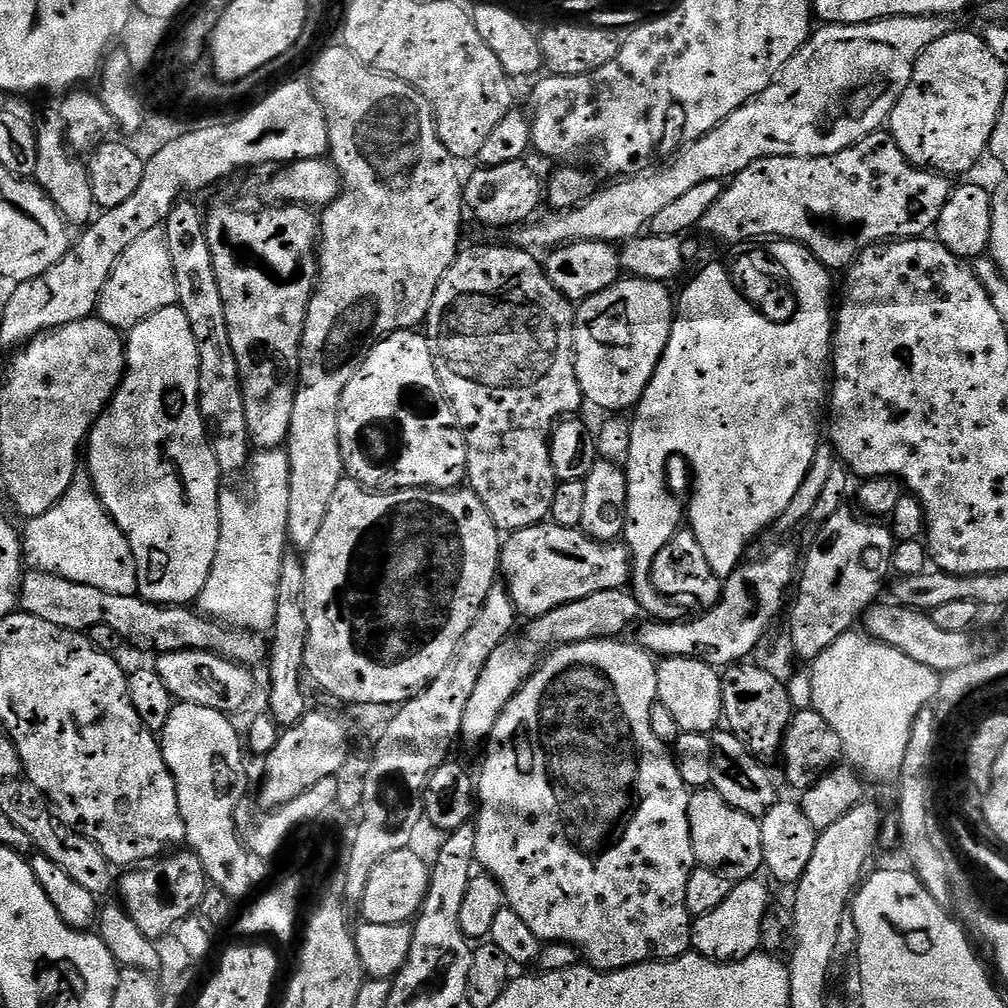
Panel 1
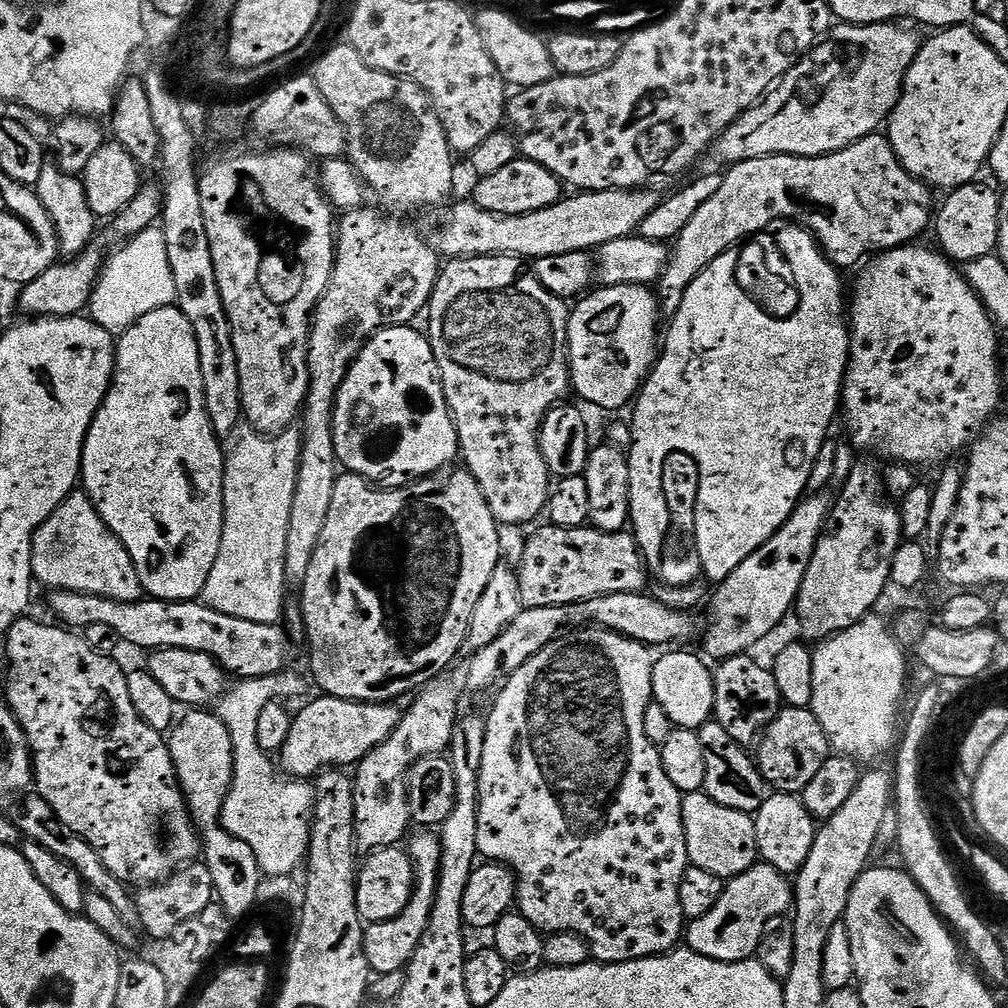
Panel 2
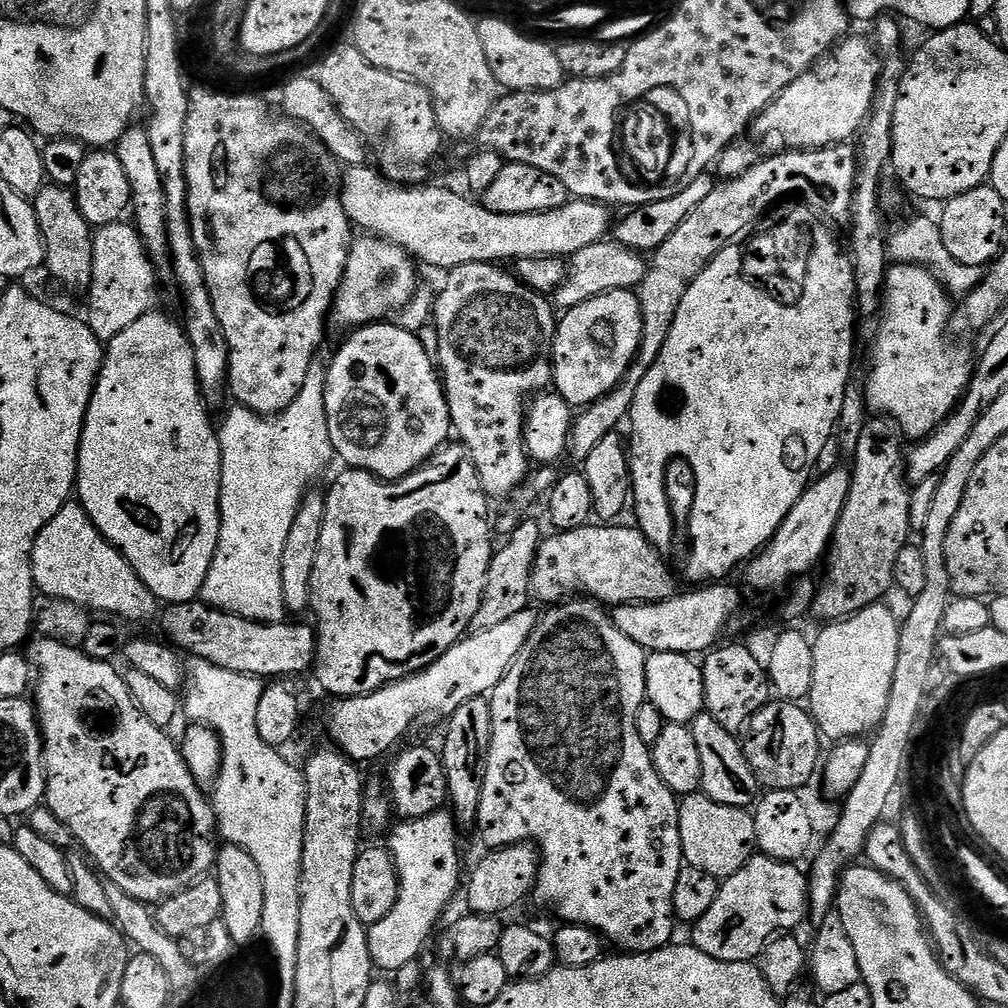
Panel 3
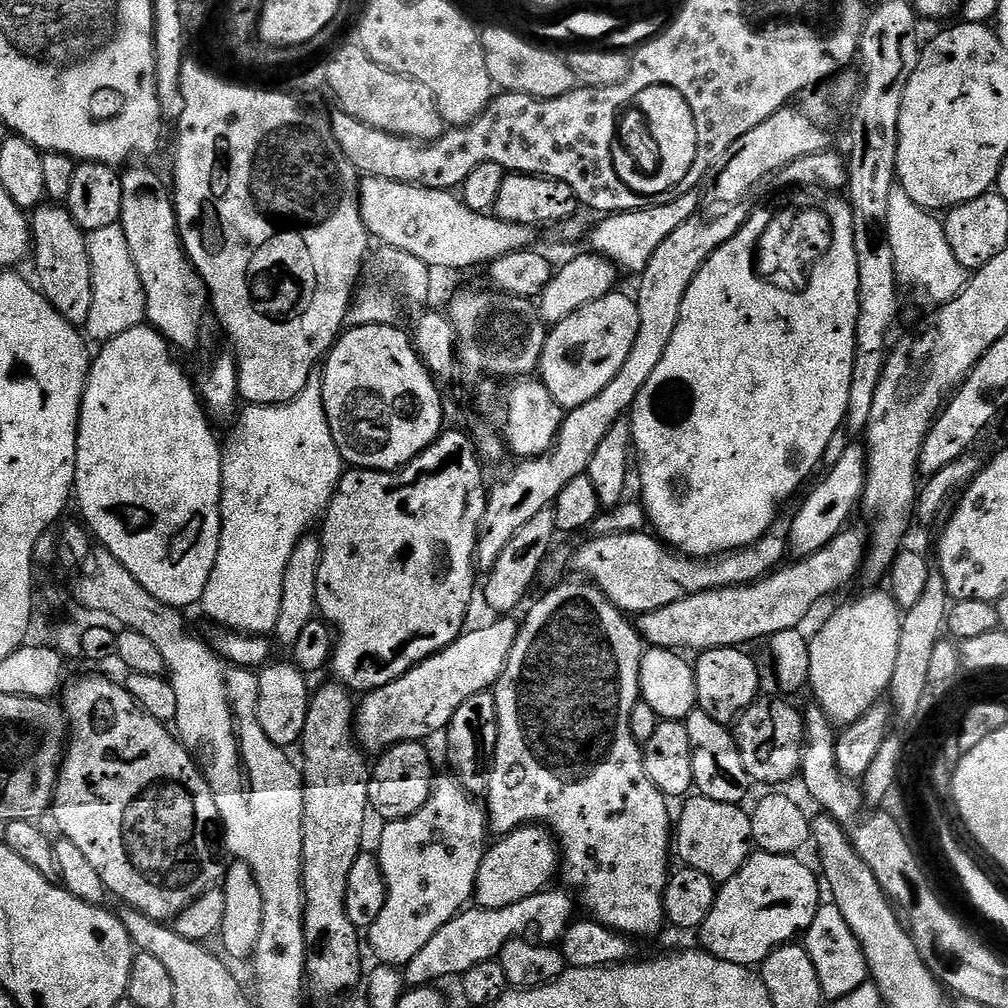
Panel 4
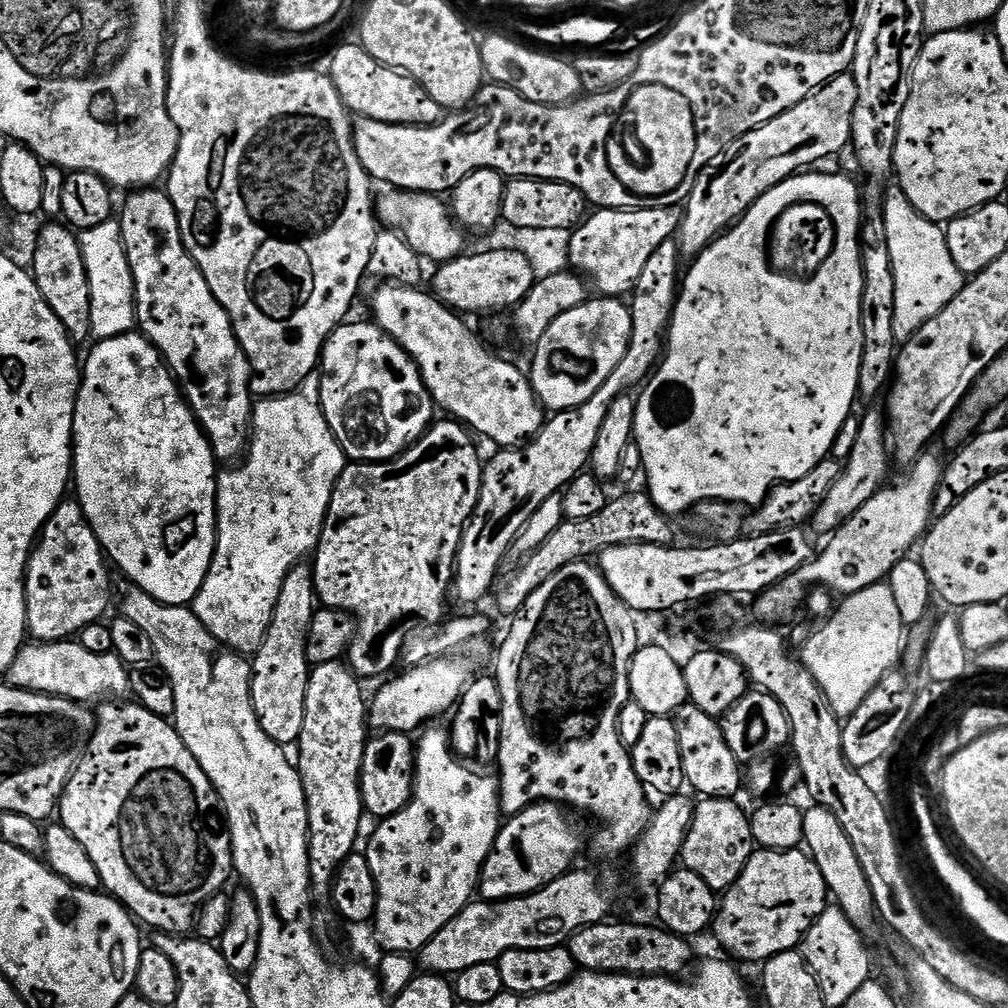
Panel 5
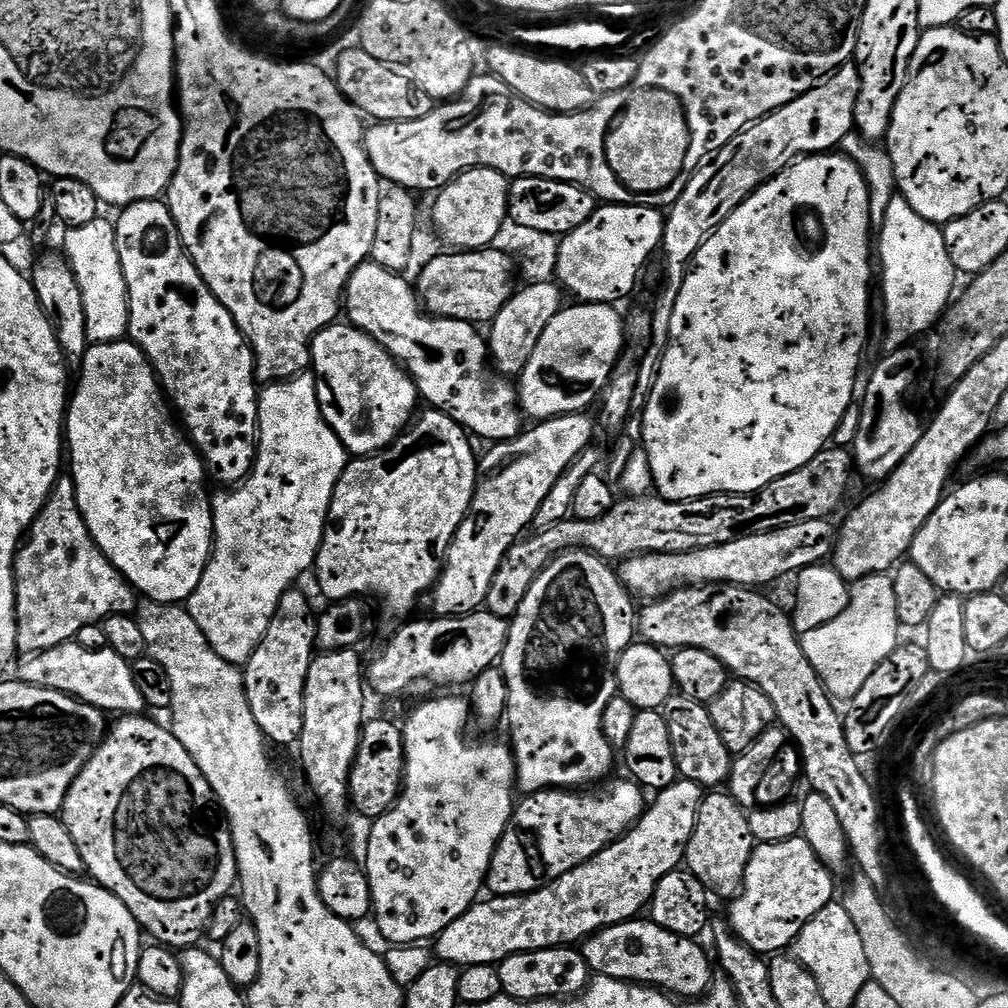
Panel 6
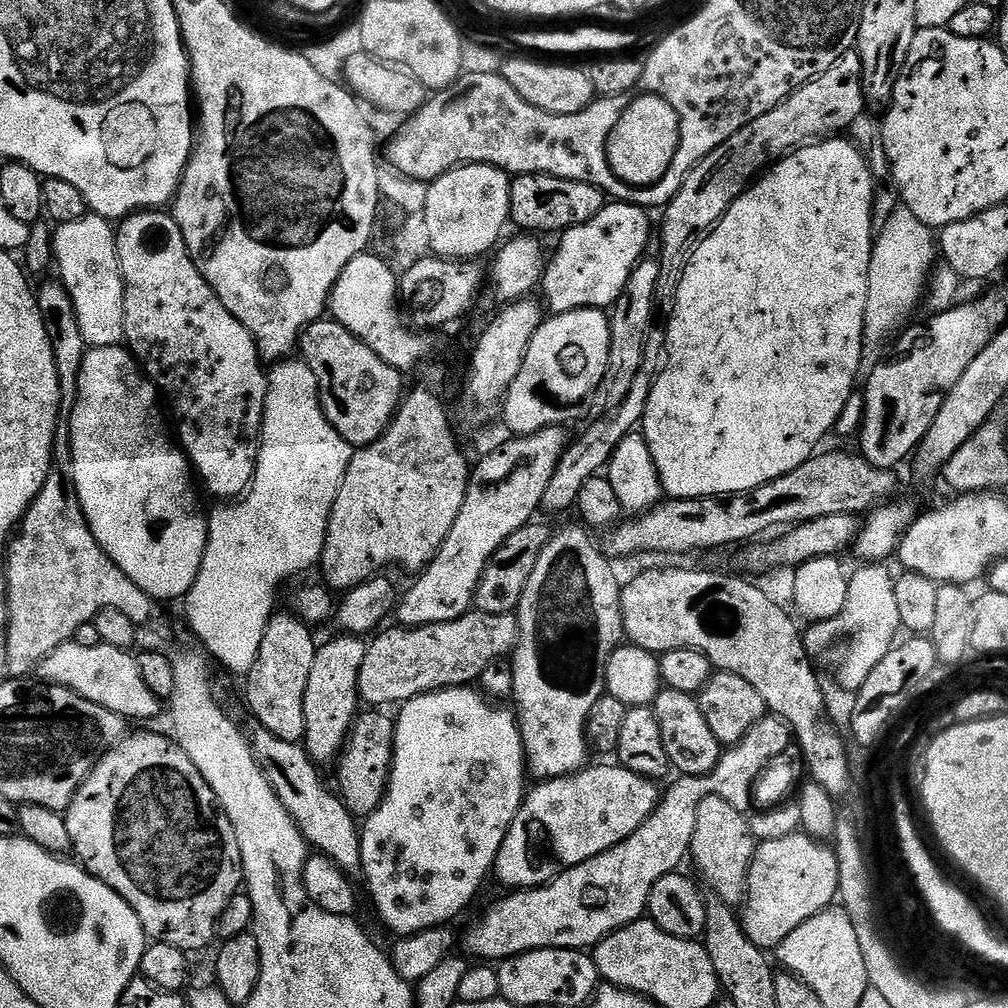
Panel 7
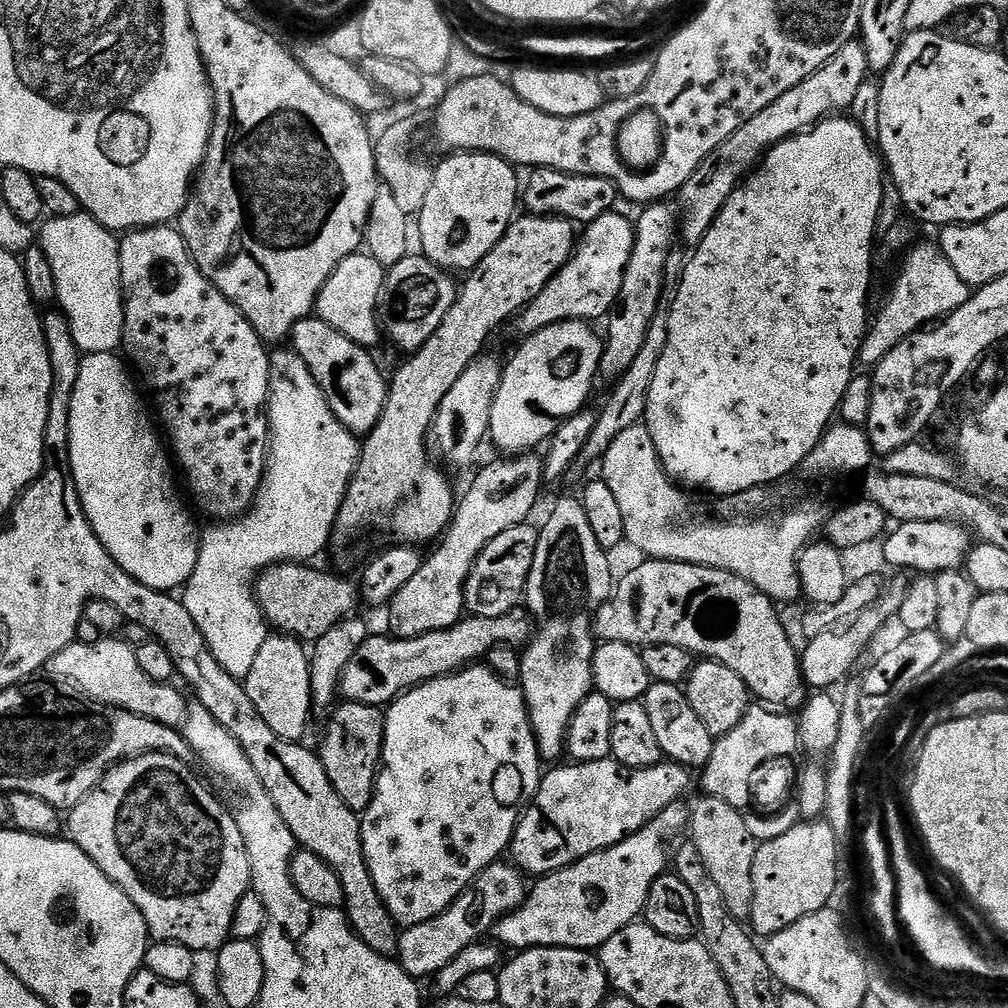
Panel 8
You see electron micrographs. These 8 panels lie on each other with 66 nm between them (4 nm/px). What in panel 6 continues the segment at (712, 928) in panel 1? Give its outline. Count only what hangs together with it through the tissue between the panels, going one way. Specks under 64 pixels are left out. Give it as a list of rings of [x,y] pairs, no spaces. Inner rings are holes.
[[[801,835],[773,844],[757,843],[746,866],[744,887],[731,901],[732,913],[726,916],[732,933],[755,952],[783,953],[795,943],[803,927],[834,900],[832,880],[833,873]]]

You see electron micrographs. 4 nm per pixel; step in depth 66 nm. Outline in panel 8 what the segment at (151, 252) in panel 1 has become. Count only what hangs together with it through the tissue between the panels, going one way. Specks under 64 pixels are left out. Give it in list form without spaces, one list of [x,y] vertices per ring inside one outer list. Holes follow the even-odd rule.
[[[87,214],[45,219],[40,230],[38,247],[46,254],[53,271],[55,303],[68,320],[74,342],[84,354],[115,353],[124,343],[120,240]]]

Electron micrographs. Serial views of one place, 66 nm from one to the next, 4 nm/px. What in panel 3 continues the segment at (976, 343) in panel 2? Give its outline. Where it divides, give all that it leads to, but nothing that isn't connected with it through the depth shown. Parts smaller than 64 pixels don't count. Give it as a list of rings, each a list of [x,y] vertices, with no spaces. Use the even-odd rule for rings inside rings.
[[[893,263],[884,282],[882,307],[878,313],[880,325],[876,328],[876,341],[872,344],[872,369],[868,381],[863,381],[867,411],[880,418],[893,421],[905,437],[919,442],[930,435],[955,412],[964,393],[968,391],[974,375],[974,352],[968,348],[951,348],[944,341],[948,323],[954,320],[953,297],[941,284],[935,272],[921,264]]]

